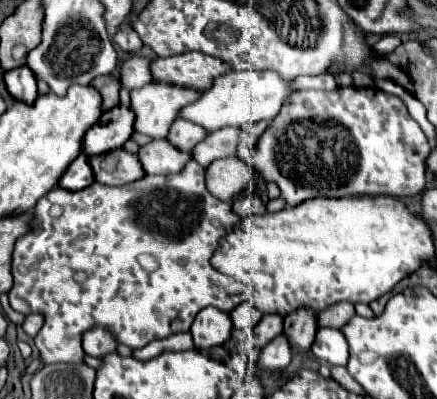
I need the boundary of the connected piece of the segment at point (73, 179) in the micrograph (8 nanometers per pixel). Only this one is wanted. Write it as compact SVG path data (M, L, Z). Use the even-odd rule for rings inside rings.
M79 155L71 165L69 169L65 171L65 175L61 177L59 181L59 187L67 189L67 191L81 191L85 187L89 187L93 183L93 171L87 163L87 157L85 155Z

